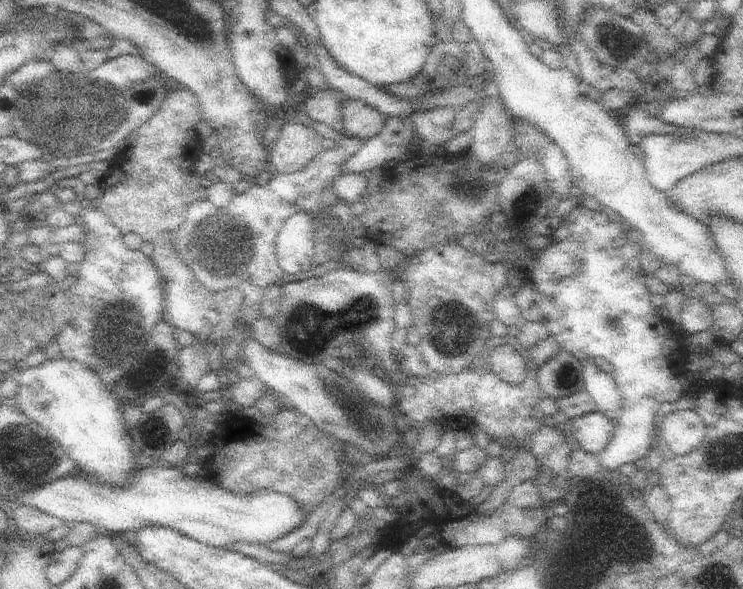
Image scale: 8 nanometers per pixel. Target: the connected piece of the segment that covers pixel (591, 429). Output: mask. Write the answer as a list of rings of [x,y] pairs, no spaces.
[[[591,412],[591,414],[585,414],[581,418],[575,418],[575,420],[569,420],[571,424],[571,434],[573,434],[573,442],[589,452],[589,454],[601,454],[603,450],[609,448],[611,440],[615,438],[615,432],[617,432],[617,424],[605,416],[603,412]]]

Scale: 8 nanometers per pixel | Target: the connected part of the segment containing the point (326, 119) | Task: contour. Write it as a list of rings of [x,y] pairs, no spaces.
[[[323,88],[321,92],[313,92],[313,96],[299,108],[303,116],[307,116],[311,122],[323,122],[339,132],[339,136],[345,136],[343,118],[341,118],[341,102],[329,92],[329,88]]]

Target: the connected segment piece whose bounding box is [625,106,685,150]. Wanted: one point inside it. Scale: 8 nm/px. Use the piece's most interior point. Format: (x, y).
(638, 124)

